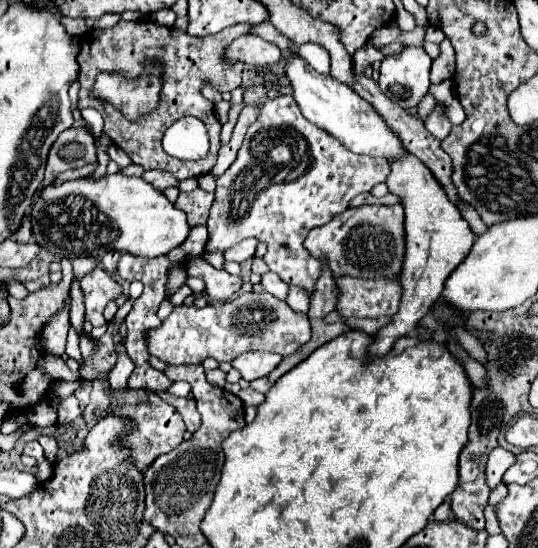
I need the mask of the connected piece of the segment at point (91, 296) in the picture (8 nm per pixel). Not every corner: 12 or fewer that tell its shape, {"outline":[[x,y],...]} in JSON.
{"outline":[[101,267],[81,279],[85,317],[105,325],[103,309],[123,293]]}

